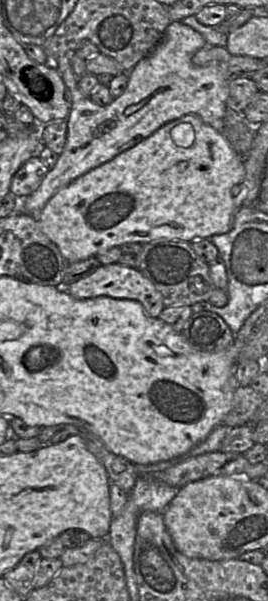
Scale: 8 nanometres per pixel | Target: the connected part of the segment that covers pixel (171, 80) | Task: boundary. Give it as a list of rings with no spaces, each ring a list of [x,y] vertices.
[[[172,21],[167,27],[164,37],[153,51],[138,62],[128,72],[128,83],[124,92],[107,105],[93,103],[79,90],[78,77],[70,65],[70,54],[51,60],[55,64],[67,91],[70,94],[70,110],[67,117],[66,144],[53,168],[49,169],[39,187],[23,198],[23,213],[38,216],[49,198],[62,187],[99,165],[113,159],[119,153],[131,148],[149,137],[163,125],[184,115],[198,116],[208,125],[218,125],[224,119],[228,108],[230,79],[222,73],[220,62],[212,61],[205,66],[196,66],[192,62],[194,54],[207,45],[205,38],[192,27],[181,21]]]

